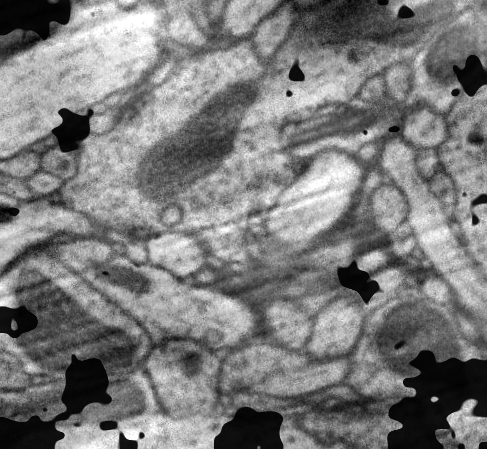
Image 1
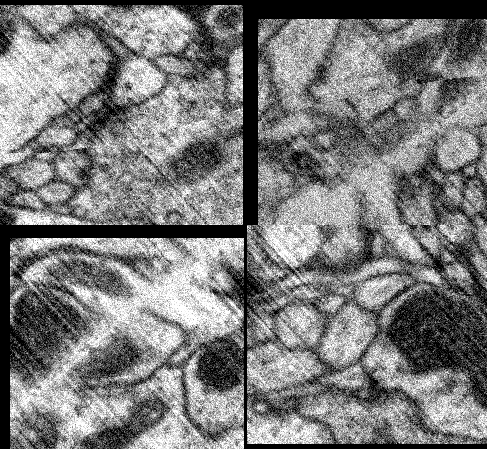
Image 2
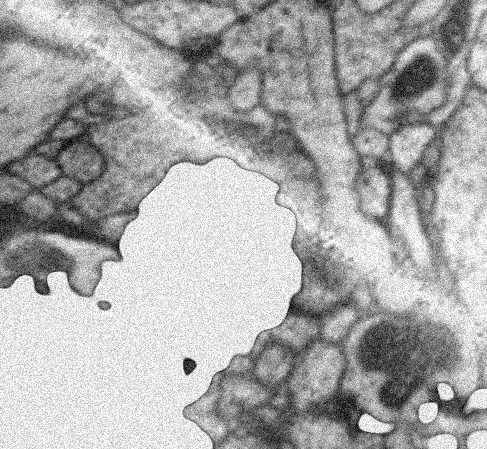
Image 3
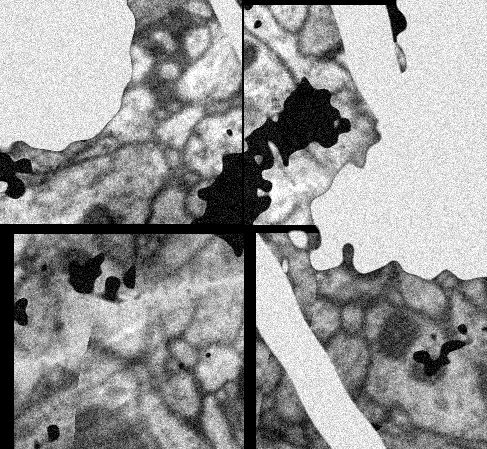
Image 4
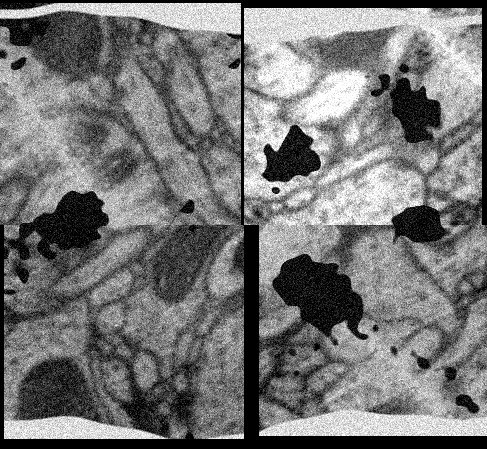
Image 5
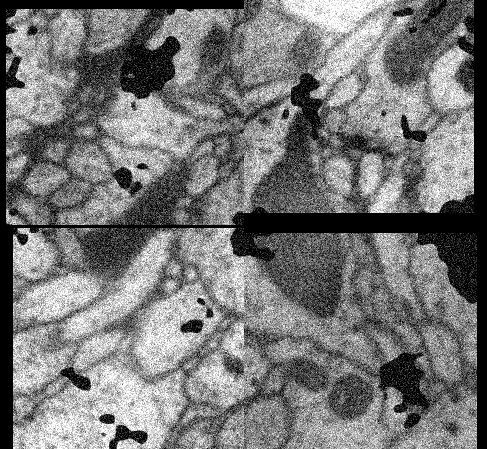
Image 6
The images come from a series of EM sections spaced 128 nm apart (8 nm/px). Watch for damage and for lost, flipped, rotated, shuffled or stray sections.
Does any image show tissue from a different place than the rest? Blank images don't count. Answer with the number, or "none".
none

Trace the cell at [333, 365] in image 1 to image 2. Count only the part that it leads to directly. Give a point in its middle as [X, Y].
[270, 367]

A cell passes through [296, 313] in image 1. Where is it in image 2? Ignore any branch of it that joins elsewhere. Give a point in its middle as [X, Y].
[299, 326]

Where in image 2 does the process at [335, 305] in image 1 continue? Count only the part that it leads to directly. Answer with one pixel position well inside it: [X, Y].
[348, 336]

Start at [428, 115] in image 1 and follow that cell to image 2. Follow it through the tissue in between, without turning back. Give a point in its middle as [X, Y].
[458, 149]

